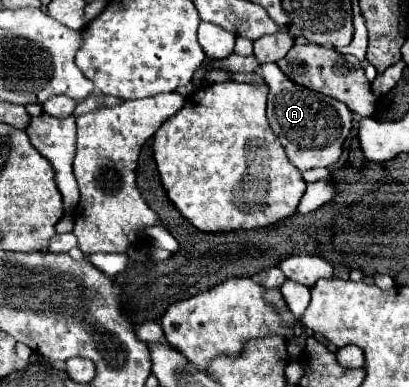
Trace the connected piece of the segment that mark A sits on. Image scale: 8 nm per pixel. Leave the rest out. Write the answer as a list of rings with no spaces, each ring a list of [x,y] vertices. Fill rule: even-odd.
[[[263,63],[261,73],[269,85],[267,97],[267,119],[273,133],[279,137],[289,161],[297,169],[331,167],[343,151],[343,141],[353,127],[353,113],[349,119],[349,107],[333,97],[325,97],[317,91],[305,89],[293,83],[277,63]],[[329,101],[329,103],[327,103]],[[329,131],[329,133],[327,133]]]

